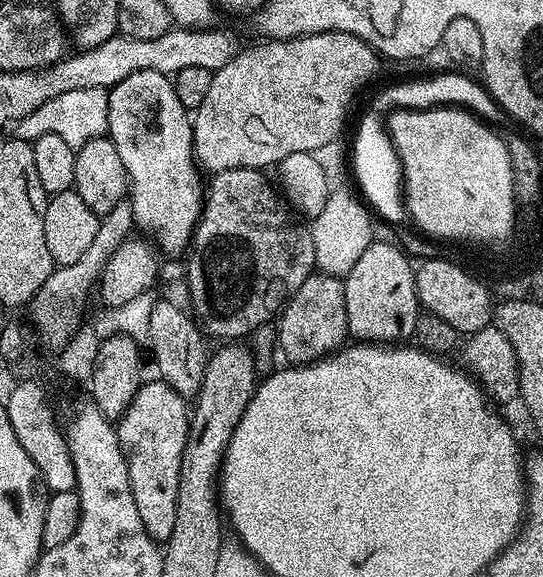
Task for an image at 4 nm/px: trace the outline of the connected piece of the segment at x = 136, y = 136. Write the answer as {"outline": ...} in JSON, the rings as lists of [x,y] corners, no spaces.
{"outline":[[[137,71],[108,92],[107,133],[121,155],[121,163],[125,163],[135,229],[155,233],[154,248],[164,258],[186,254],[195,224],[203,214],[205,181],[199,178],[192,128],[189,111],[177,99],[168,74]]]}

